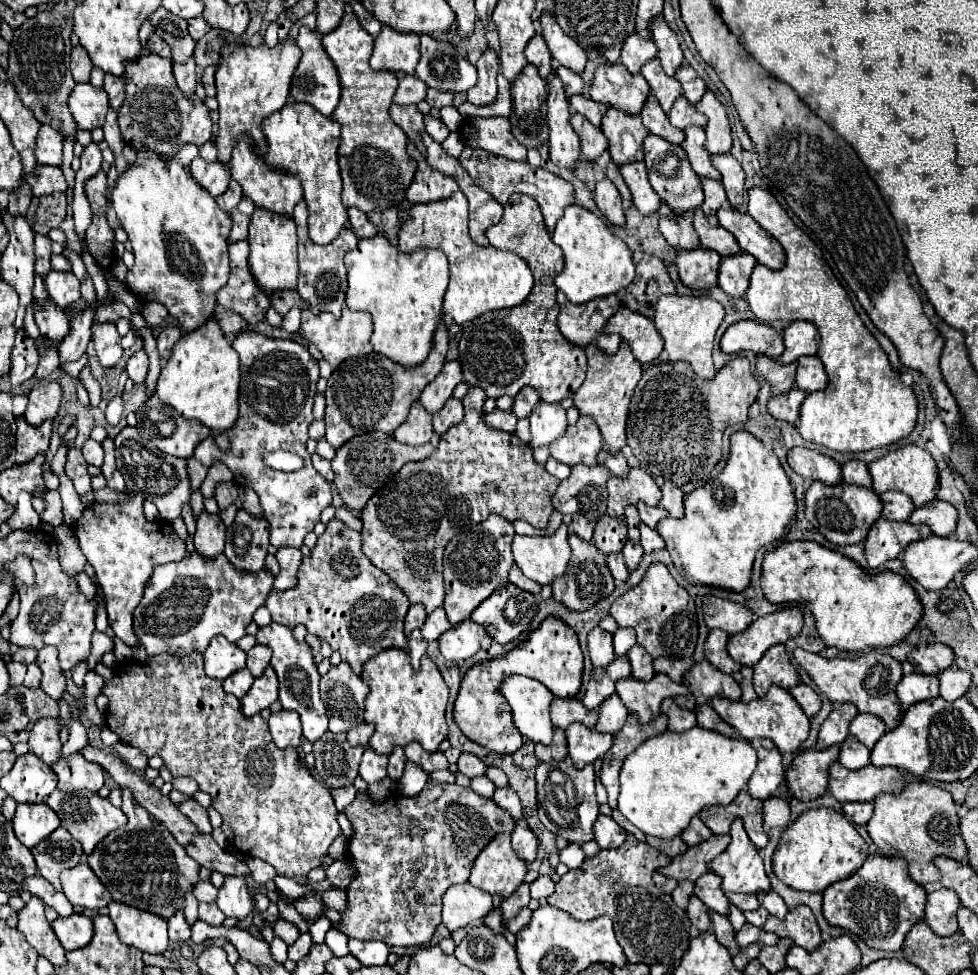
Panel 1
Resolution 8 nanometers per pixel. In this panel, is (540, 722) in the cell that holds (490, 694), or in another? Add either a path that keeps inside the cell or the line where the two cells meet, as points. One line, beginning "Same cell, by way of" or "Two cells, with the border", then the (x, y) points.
Two cells, with the border (507, 701), (501, 693), (501, 687), (510, 676), (515, 675), (522, 675), (540, 681), (544, 686), (548, 687), (548, 690), (555, 697)

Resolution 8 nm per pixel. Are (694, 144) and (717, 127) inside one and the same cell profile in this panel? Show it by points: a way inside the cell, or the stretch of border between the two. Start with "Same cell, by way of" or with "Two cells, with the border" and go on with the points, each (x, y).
Two cells, with the border (704, 127), (706, 133), (705, 145), (708, 149), (708, 152), (711, 155)

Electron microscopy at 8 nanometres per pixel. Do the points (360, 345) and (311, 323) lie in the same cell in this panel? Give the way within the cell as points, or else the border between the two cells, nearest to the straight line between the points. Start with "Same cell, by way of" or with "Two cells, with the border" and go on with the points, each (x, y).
Same cell, by way of (333, 330)

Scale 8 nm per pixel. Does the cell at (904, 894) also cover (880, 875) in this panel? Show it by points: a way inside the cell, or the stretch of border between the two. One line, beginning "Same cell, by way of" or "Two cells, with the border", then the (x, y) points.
Same cell, by way of (891, 884)

